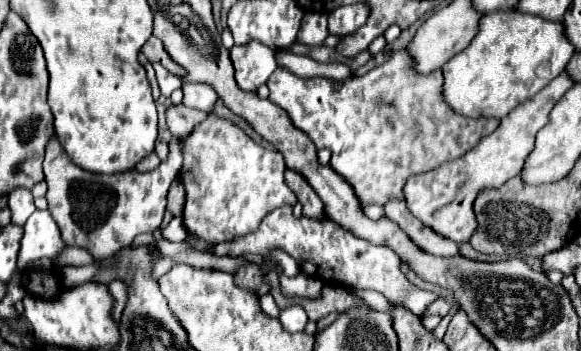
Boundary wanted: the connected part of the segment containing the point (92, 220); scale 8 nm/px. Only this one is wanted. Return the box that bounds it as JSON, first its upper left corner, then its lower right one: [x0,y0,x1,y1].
[43,137,183,261]

